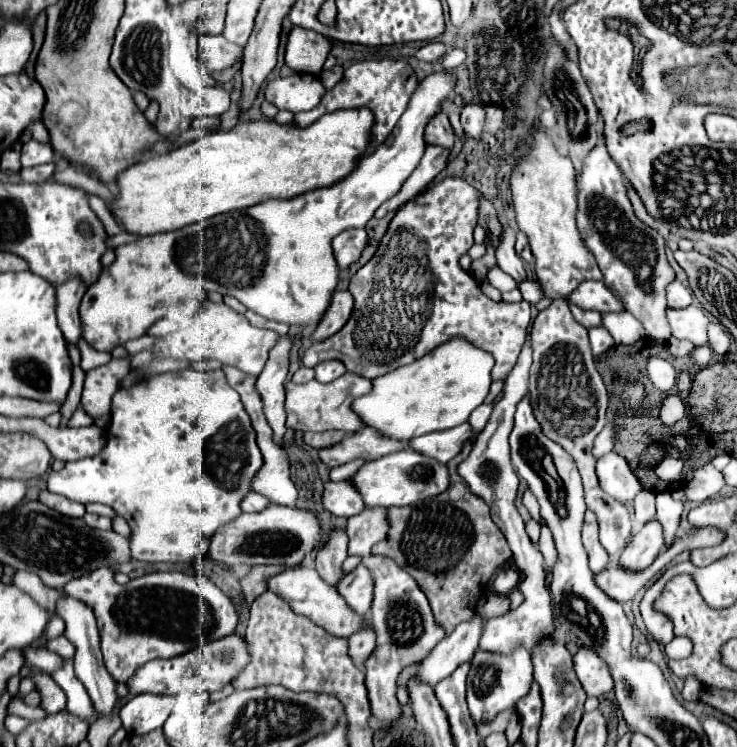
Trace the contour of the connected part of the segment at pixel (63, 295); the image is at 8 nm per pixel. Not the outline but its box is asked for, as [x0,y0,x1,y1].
[55,278,85,344]

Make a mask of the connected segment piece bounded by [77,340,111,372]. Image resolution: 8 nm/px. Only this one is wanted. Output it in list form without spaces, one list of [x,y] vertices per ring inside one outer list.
[[[81,340],[77,344],[79,352],[81,352],[81,368],[87,372],[91,368],[97,368],[97,366],[103,366],[111,360],[111,354],[109,352],[99,352],[99,350],[93,350],[85,340]]]

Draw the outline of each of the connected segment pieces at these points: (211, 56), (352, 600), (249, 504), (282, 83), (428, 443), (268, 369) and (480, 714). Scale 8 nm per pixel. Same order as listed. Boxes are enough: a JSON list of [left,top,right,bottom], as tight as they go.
[[199,34,241,72],[337,564,373,614],[239,492,269,512],[265,74,325,114],[409,424,471,464],[257,336,293,444],[467,646,533,722]]

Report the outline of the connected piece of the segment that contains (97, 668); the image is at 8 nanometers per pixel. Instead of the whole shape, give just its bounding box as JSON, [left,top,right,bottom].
[57,594,117,714]

